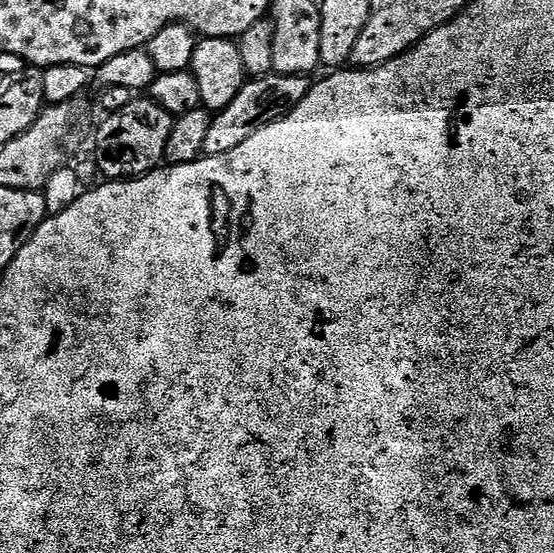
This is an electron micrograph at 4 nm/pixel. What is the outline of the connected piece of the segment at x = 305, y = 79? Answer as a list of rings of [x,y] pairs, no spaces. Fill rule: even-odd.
[[[275,72],[270,73],[267,77],[247,80],[240,95],[236,95],[236,99],[232,99],[232,103],[228,103],[228,107],[213,114],[214,122],[212,127],[208,127],[208,135],[204,142],[205,156],[224,155],[228,151],[240,147],[240,143],[244,143],[244,139],[256,135],[256,131],[260,131],[260,127],[288,116],[308,95],[311,84],[309,76],[297,77]]]

